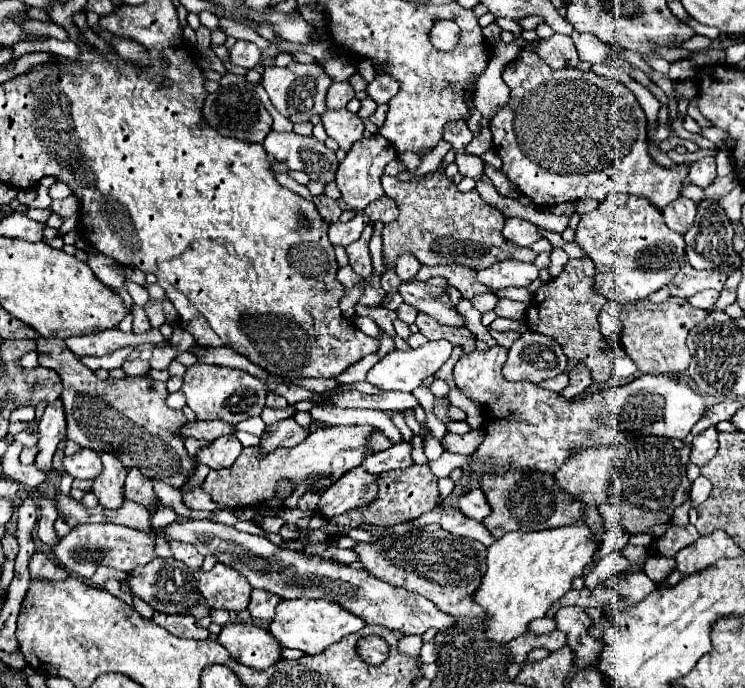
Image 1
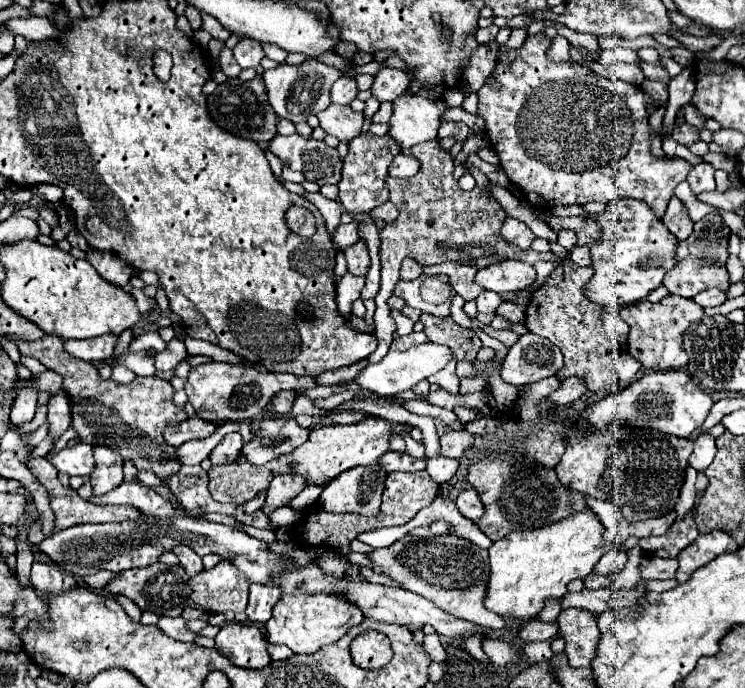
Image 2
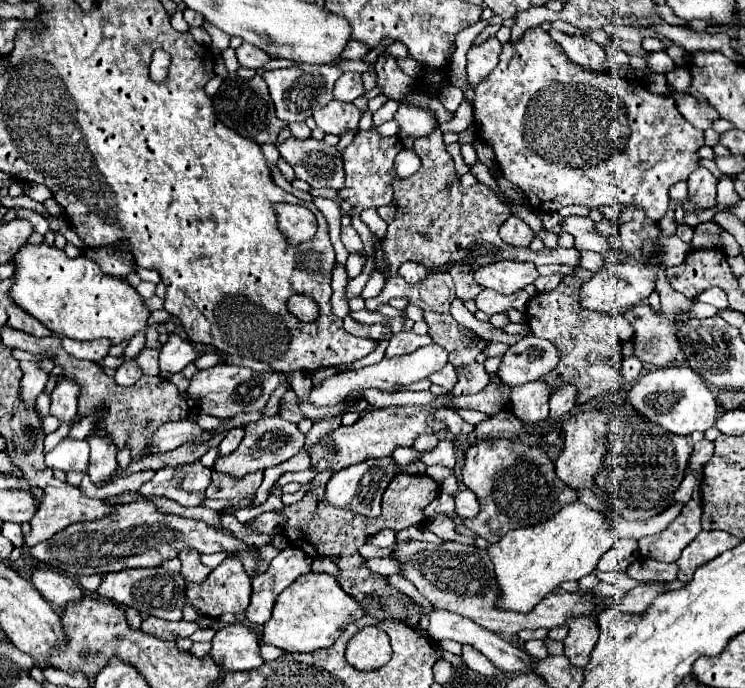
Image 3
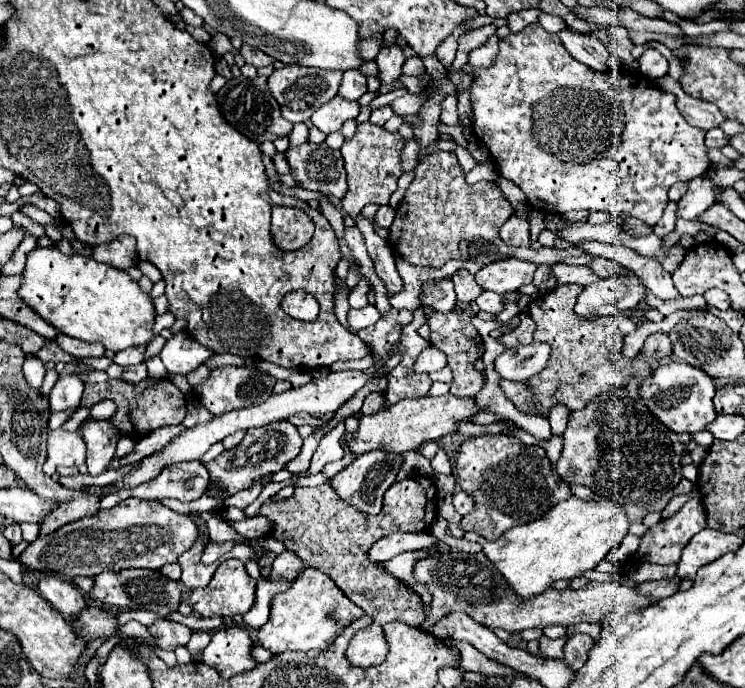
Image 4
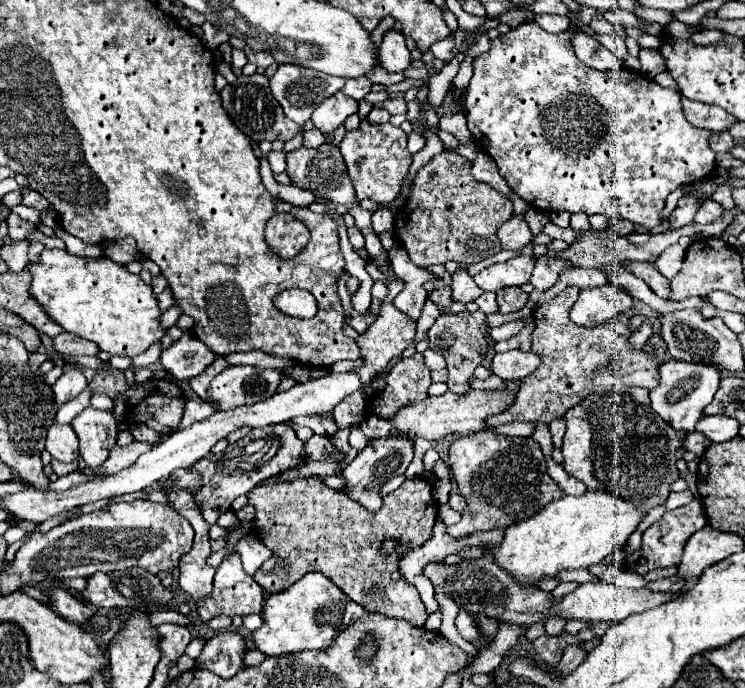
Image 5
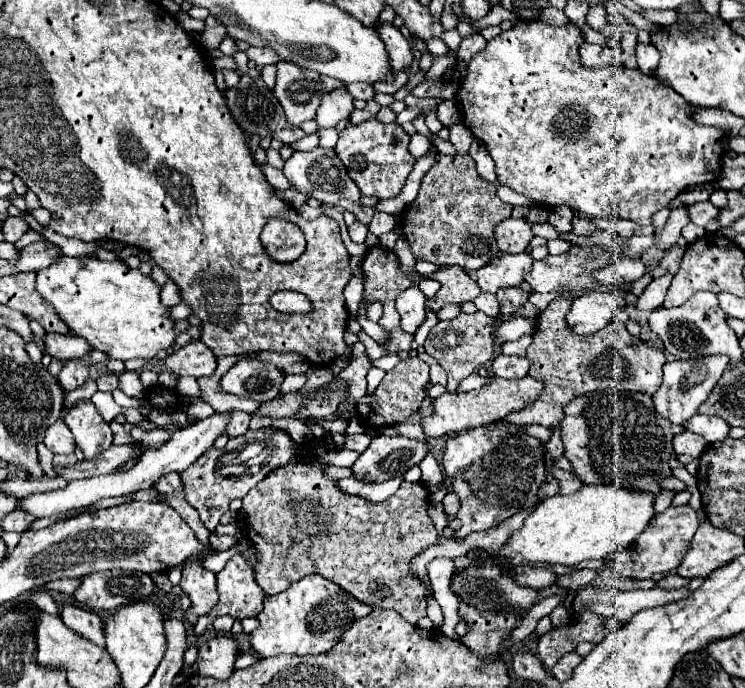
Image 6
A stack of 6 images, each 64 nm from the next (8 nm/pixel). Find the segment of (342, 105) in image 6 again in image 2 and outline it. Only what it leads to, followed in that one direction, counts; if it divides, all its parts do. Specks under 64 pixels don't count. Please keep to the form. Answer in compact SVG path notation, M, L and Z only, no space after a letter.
M330 104L324 112L318 114L318 120L326 134L332 134L340 142L348 144L352 138L360 136L364 116L360 112L354 112L350 106Z

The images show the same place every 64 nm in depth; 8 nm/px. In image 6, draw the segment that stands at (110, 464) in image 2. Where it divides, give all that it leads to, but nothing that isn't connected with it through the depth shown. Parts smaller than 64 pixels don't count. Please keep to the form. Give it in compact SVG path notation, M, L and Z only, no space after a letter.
M82 402L72 408L64 416L64 422L72 430L76 444L86 460L94 460L98 454L112 446L114 434L110 430L110 424L102 420L100 412L94 408L92 402Z

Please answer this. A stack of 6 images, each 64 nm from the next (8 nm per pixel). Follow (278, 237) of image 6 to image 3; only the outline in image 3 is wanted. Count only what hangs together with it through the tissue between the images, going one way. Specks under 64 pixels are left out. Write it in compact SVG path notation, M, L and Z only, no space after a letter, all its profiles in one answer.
M276 204L276 214L282 232L292 244L304 242L316 234L316 218L308 208L296 204Z

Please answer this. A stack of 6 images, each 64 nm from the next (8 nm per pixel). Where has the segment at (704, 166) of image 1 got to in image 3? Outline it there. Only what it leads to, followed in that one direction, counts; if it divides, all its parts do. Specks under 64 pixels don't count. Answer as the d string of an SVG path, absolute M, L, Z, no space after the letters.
M700 166L696 172L692 172L688 176L688 190L690 190L690 202L692 206L686 206L688 212L692 212L696 206L702 206L702 208L712 208L716 206L716 178L714 174Z

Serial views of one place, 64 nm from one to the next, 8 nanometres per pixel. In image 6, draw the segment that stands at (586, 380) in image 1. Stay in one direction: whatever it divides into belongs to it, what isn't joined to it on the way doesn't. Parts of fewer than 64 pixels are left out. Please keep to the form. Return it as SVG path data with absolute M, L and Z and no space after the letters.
M552 426L552 436L548 440L548 452L552 454L554 460L560 458L562 454L562 438L560 438L560 426Z

